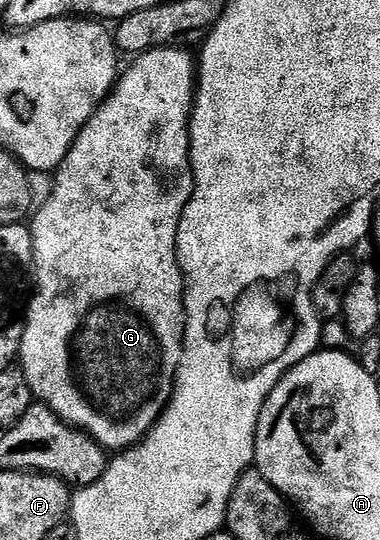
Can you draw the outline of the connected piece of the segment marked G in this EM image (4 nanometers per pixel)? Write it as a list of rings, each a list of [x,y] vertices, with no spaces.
[[[163,46],[161,50],[147,50],[131,59],[132,67],[116,79],[108,97],[90,116],[82,132],[74,140],[70,152],[55,171],[50,200],[35,211],[30,222],[34,244],[34,289],[26,306],[24,335],[18,355],[19,369],[24,371],[32,389],[33,399],[39,400],[67,422],[84,431],[109,452],[123,452],[144,441],[156,421],[172,401],[172,389],[176,387],[176,373],[184,351],[184,276],[180,272],[180,260],[176,256],[176,237],[182,212],[192,195],[192,157],[188,125],[192,119],[192,102],[196,98],[196,71],[198,62],[189,51],[175,46]]]

